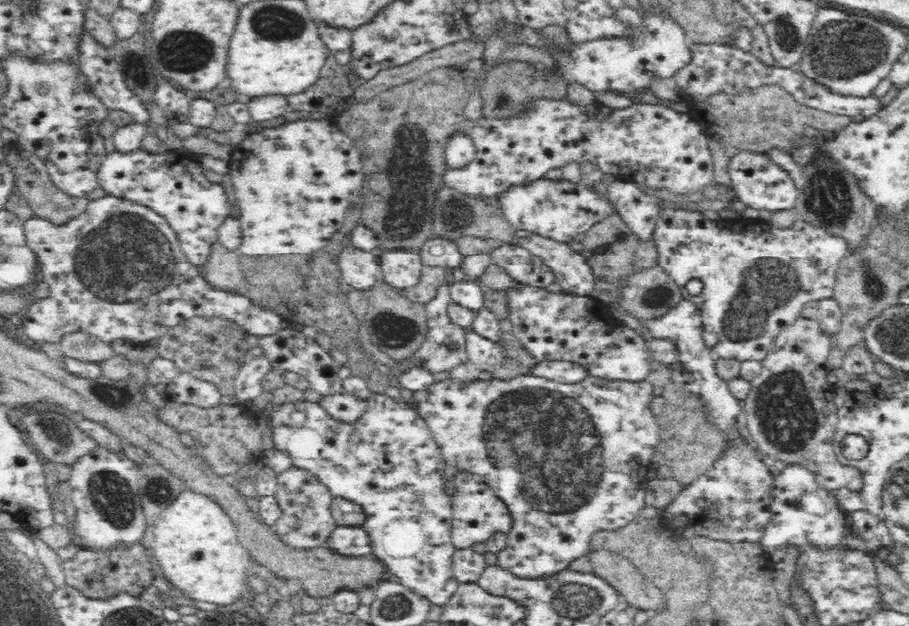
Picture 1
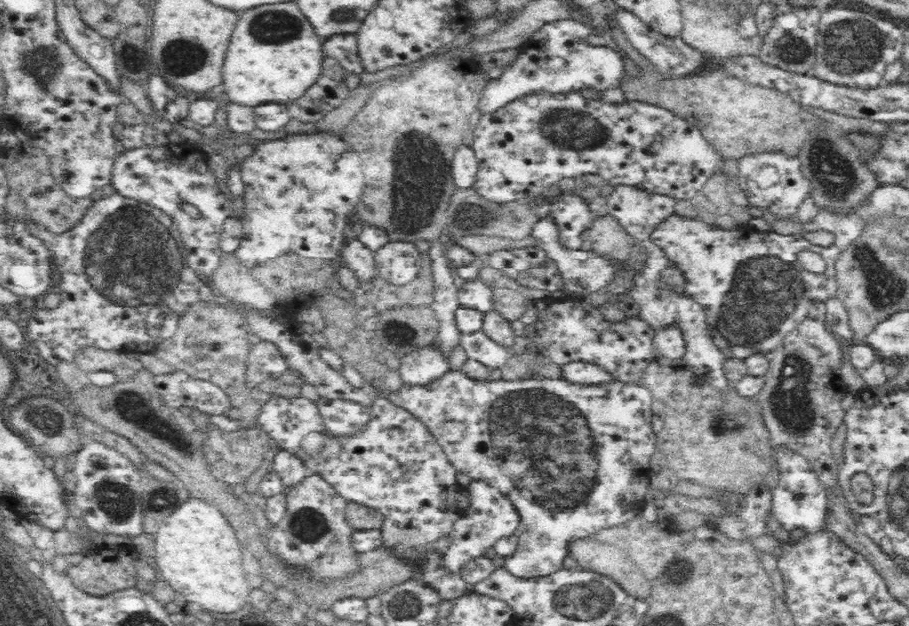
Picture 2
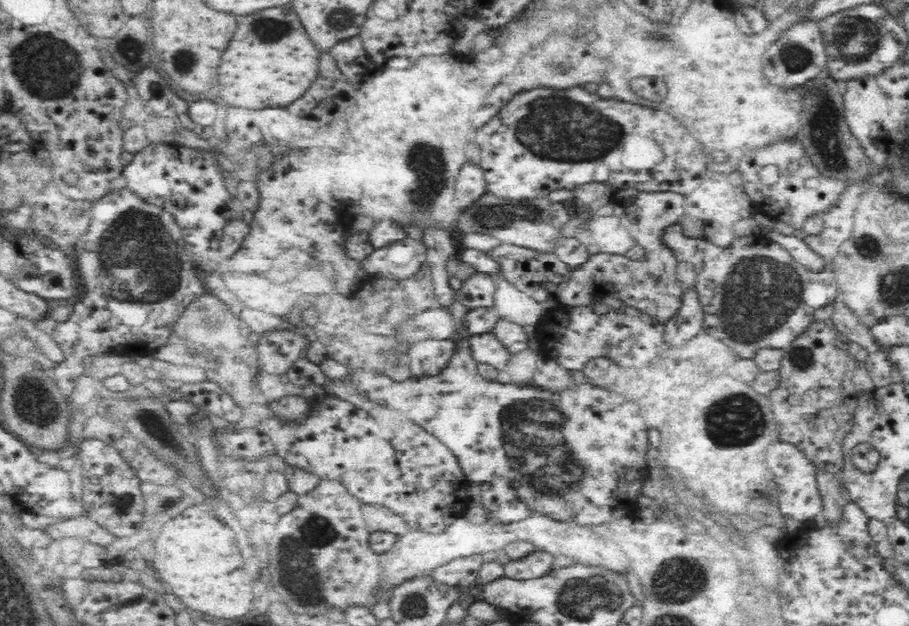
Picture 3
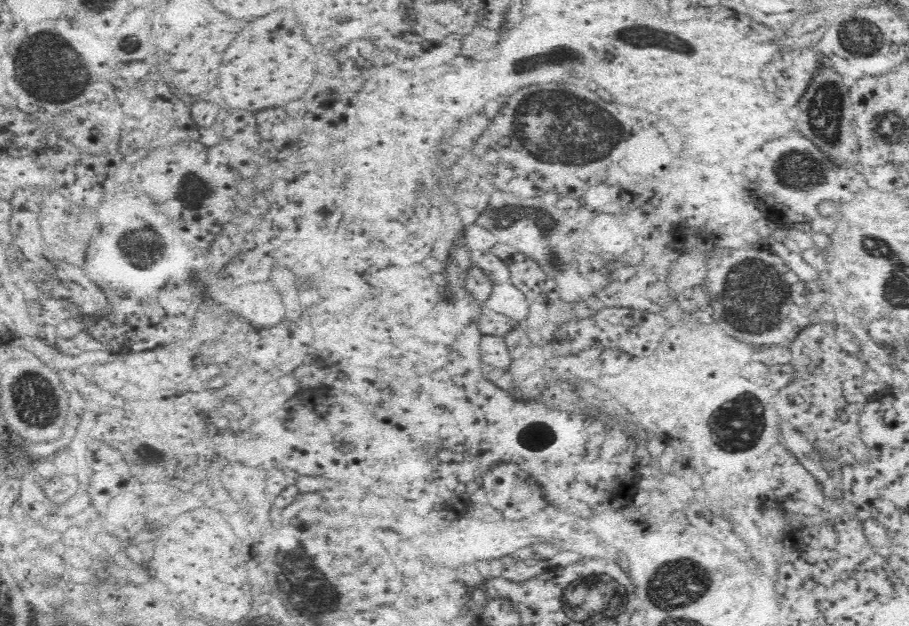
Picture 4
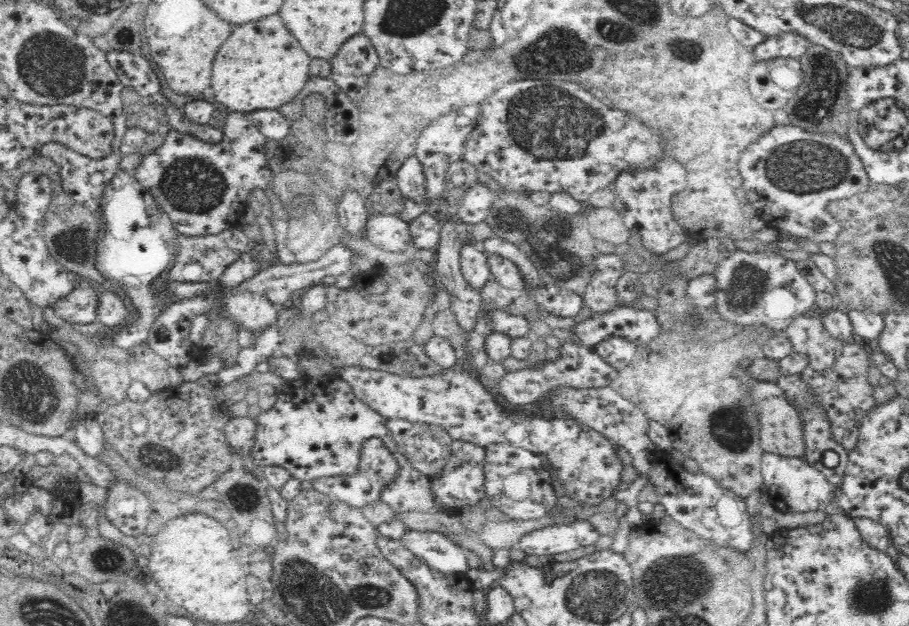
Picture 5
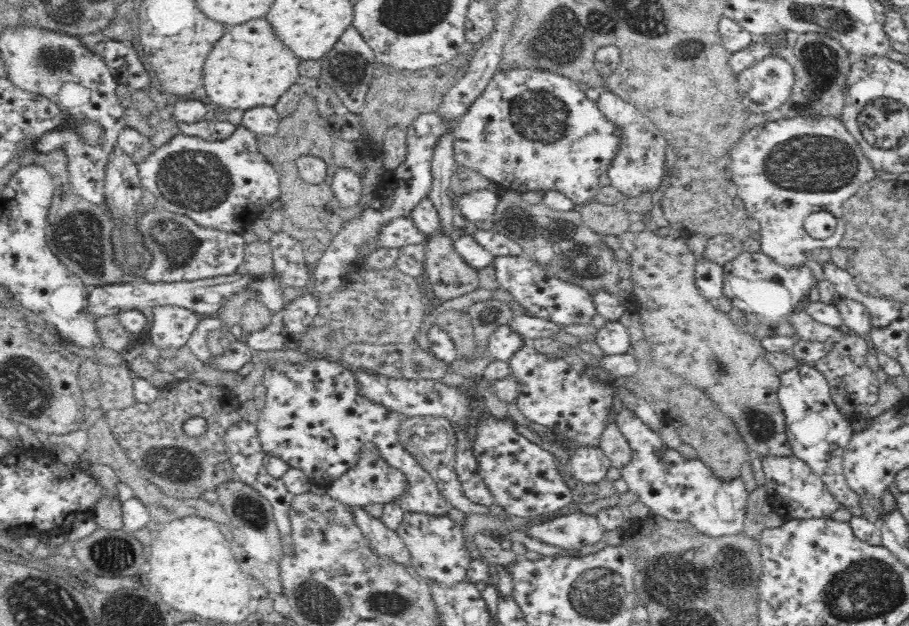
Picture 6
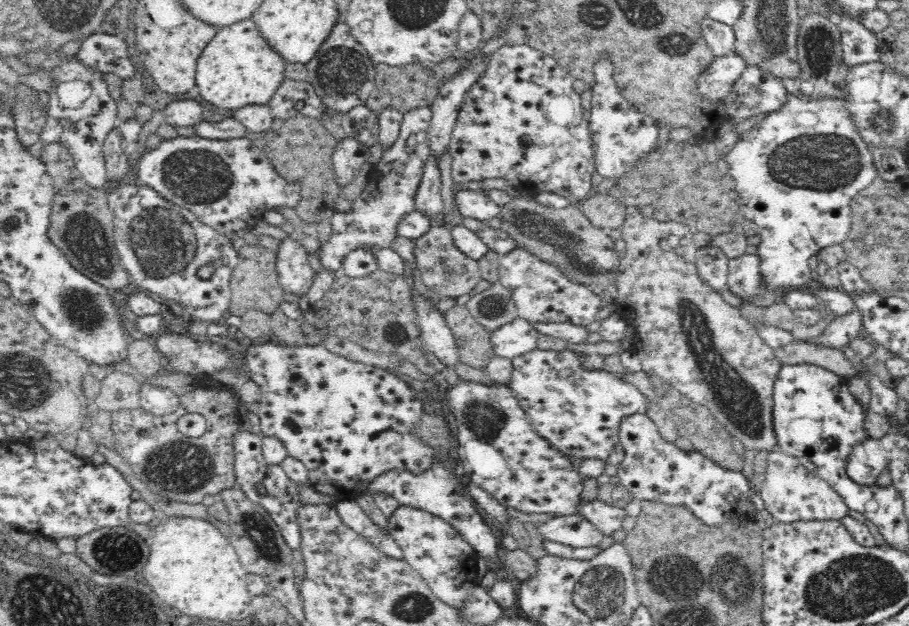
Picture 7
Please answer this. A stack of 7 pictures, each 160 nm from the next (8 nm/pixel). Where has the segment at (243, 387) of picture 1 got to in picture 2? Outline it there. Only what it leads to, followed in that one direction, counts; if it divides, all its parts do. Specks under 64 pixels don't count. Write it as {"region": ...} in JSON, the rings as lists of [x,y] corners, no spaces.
{"region":[[[260,341],[252,345],[247,363],[247,385],[251,389],[266,386],[268,383],[276,384],[276,379],[289,369],[278,345],[270,341]]]}

